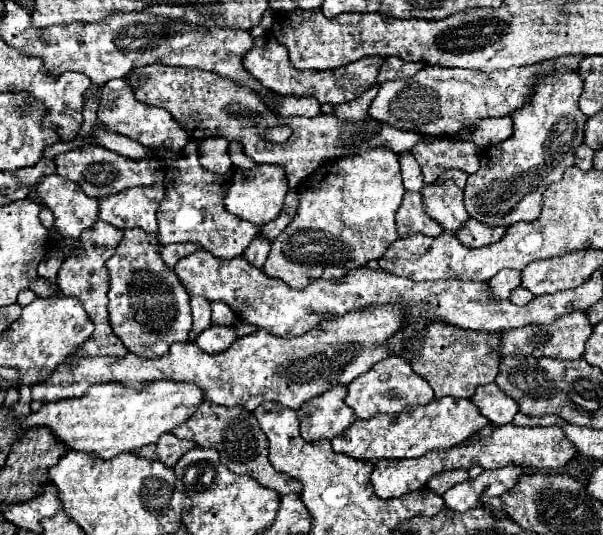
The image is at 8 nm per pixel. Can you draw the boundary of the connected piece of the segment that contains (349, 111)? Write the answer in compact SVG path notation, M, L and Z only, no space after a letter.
M376 86L372 88L372 92L366 92L360 96L360 100L354 100L354 102L348 102L348 104L340 104L340 106L330 106L330 104L322 104L322 114L338 116L342 120L364 120L366 114L368 114L368 108L370 108L370 102L372 98L376 96Z

